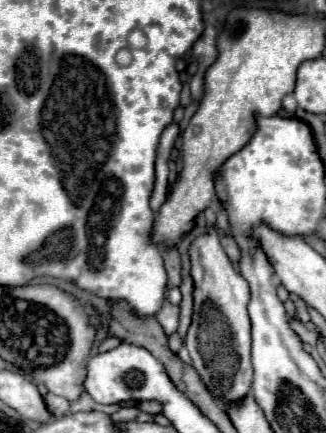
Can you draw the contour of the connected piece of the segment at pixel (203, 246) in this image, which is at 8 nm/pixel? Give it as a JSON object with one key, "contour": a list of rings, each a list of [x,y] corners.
{"contour":[[[213,229],[191,245],[191,275],[195,281],[195,307],[185,345],[209,393],[221,405],[235,405],[249,395],[253,381],[251,321],[247,315],[247,303],[251,299],[249,283],[233,269]]]}

